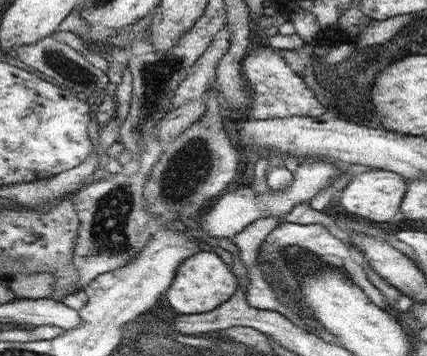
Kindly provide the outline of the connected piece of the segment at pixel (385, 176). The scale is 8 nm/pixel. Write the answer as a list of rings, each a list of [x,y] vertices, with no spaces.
[[[382,169],[366,172],[354,176],[354,178],[348,178],[348,180],[349,183],[342,190],[341,205],[350,214],[377,222],[388,222],[395,216],[401,208],[404,193],[406,188],[408,188],[407,178],[396,172]]]

